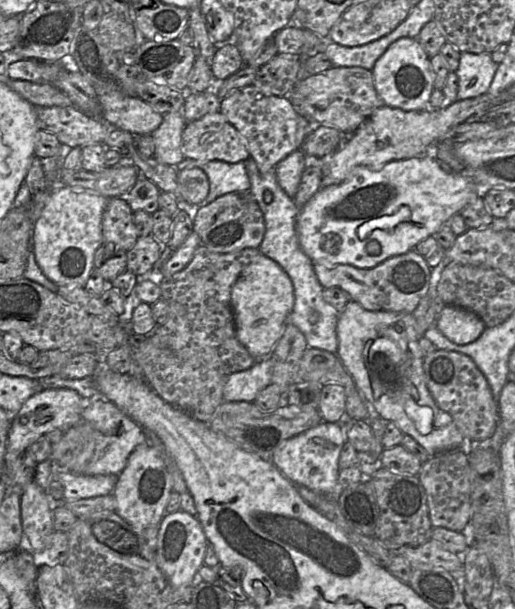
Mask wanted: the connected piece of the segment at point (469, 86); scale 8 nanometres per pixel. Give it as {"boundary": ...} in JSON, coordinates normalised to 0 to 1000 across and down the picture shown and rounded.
{"boundary":[[[893,85],[891,110],[883,118],[889,126],[887,164],[920,161],[946,153],[967,110],[969,105],[955,99],[953,87]]]}

